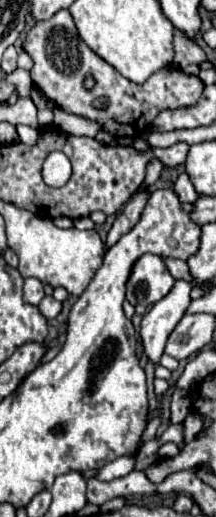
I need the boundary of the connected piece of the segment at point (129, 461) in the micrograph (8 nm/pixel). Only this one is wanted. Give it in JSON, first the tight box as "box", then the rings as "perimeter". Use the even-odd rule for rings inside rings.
{"box":[97,457,135,481],"perimeter":[[[119,457],[117,461],[111,461],[103,469],[99,469],[97,479],[99,481],[113,481],[113,479],[129,475],[133,471],[133,467],[135,467],[135,457]]]}

